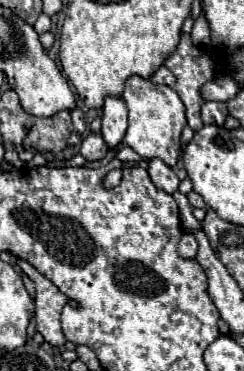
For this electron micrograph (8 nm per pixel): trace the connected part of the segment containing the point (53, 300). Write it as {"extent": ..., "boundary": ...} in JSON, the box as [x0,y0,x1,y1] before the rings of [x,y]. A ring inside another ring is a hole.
{"extent":[18,259,68,347],"boundary":[[[18,259],[18,267],[34,281],[36,287],[36,329],[44,335],[44,339],[54,345],[62,347],[66,343],[64,333],[60,329],[60,313],[62,307],[68,303],[68,297],[42,273],[38,273],[28,261]]]}

